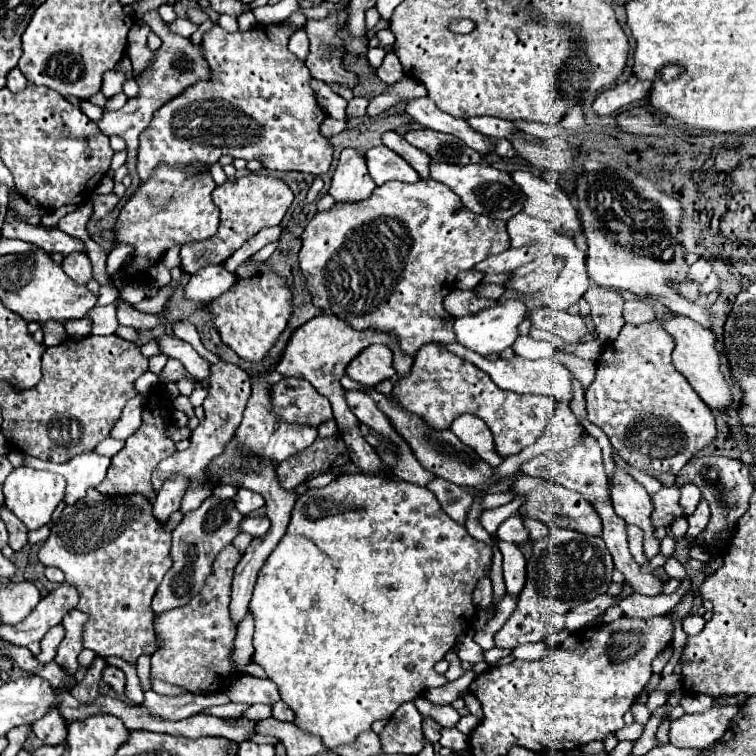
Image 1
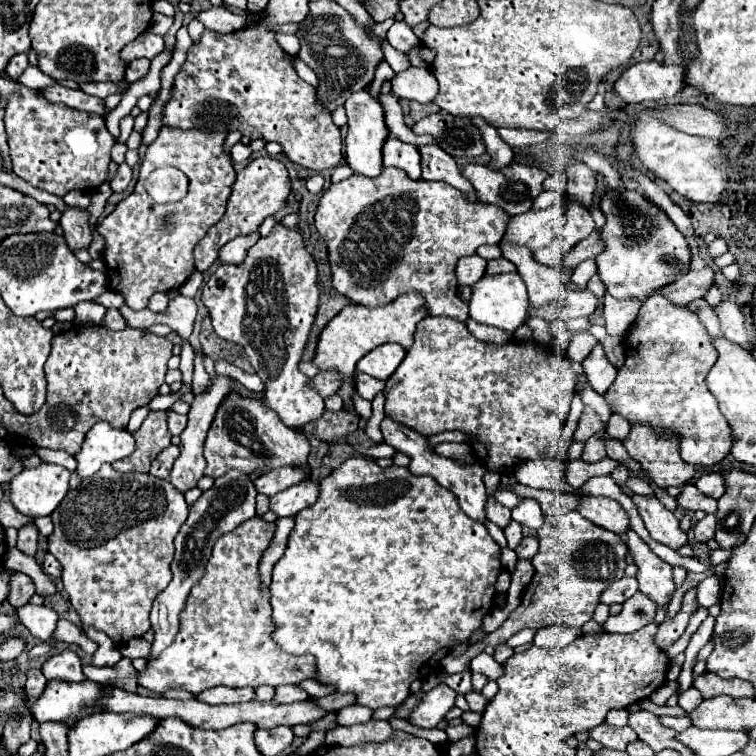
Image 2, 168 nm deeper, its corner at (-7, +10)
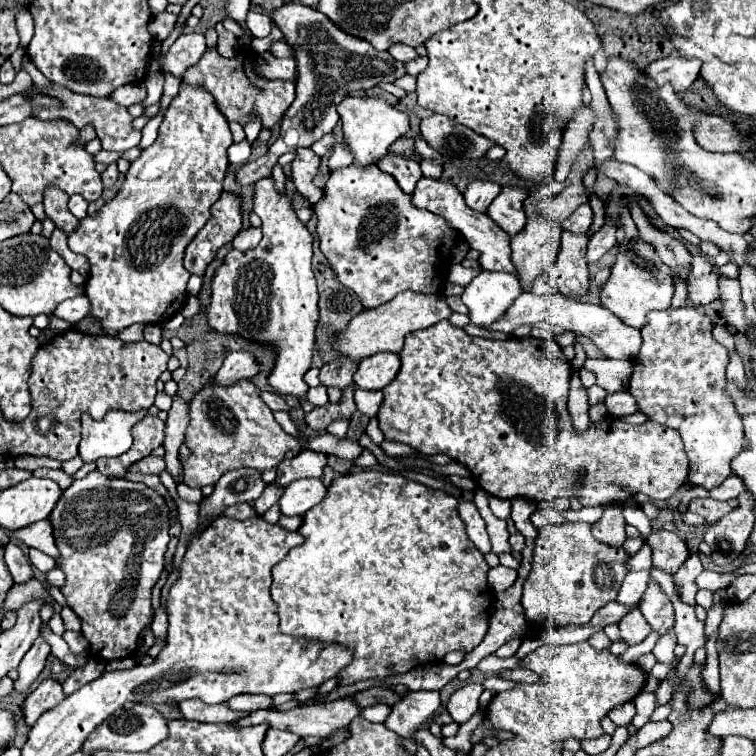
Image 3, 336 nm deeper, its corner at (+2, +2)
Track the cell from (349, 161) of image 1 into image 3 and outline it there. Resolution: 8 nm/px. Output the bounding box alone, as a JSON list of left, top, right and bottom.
[338,96,410,166]

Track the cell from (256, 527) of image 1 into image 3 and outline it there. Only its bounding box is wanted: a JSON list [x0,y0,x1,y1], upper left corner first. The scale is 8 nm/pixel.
[278,478,326,516]

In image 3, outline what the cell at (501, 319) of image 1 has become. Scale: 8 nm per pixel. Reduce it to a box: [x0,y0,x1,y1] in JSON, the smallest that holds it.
[462,270,522,326]

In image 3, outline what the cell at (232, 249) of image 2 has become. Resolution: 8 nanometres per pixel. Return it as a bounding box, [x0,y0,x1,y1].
[232,228,262,250]

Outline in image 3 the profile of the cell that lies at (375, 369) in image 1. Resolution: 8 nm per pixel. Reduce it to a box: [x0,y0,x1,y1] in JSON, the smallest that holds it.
[354,354,400,390]

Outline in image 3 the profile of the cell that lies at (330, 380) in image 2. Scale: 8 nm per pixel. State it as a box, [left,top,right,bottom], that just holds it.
[320,360,358,390]

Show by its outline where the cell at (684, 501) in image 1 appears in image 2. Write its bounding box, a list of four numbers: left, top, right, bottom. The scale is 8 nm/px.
[697,472,725,498]

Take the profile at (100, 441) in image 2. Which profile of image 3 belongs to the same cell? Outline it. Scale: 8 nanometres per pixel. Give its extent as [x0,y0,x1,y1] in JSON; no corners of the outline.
[78,412,146,464]

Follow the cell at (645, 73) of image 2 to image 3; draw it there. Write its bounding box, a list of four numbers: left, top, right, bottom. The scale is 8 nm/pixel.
[644,56,702,94]

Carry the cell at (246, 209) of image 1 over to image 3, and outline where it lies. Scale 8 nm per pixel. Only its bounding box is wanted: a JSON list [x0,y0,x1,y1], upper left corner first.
[184,192,242,276]

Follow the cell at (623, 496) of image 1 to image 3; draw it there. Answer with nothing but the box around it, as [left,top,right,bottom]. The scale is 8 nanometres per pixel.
[644,530,688,572]

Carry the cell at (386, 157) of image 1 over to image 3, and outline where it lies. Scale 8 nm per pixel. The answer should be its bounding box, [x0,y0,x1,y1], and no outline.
[376,154,422,194]

